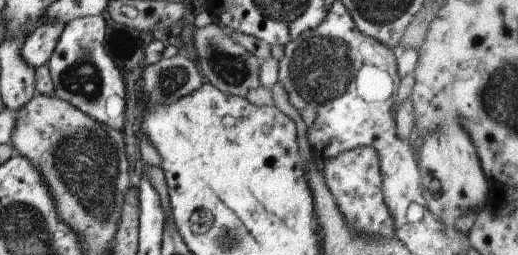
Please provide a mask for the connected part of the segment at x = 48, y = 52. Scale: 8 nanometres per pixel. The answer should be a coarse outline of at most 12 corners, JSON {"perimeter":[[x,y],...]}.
{"perimeter":[[44,22],[31,32],[20,56],[32,68],[46,65],[64,26]]}

